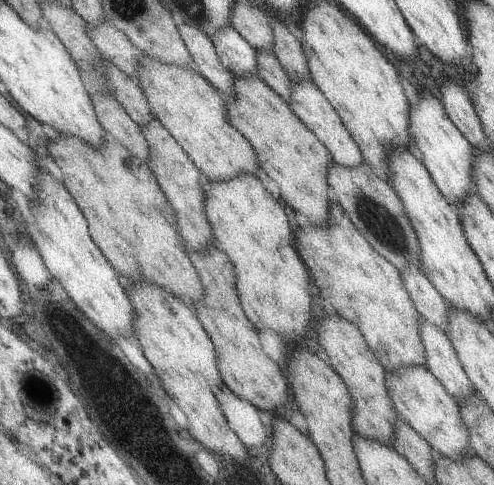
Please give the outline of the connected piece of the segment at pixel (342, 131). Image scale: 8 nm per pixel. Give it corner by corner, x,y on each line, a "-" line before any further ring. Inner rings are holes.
298,81
291,84
291,95
289,107
292,112
322,141
322,144
329,150
332,160
345,167
357,167
364,160
360,147
350,136
348,129
344,126
341,118
322,91
311,81

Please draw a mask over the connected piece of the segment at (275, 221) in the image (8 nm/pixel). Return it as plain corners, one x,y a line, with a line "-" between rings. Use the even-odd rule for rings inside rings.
236,175
225,181
206,182
204,212
213,234
214,244
231,260
235,272
235,285
239,302
248,320
255,328
274,330
288,347
298,345
308,328
312,300
308,294
308,270
294,250
293,230
284,207
272,197
257,175

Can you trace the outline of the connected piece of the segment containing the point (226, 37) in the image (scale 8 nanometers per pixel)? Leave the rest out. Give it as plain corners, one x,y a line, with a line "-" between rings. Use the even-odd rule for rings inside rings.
226,25
211,36
219,59
234,77
257,76
256,49
248,44
231,25

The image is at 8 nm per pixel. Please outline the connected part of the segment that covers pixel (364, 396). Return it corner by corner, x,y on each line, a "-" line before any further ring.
326,314
317,319
316,326
318,342
328,354
330,366
341,376
351,394
351,425
354,432
390,446
398,416
385,385
385,368
354,323
338,315

